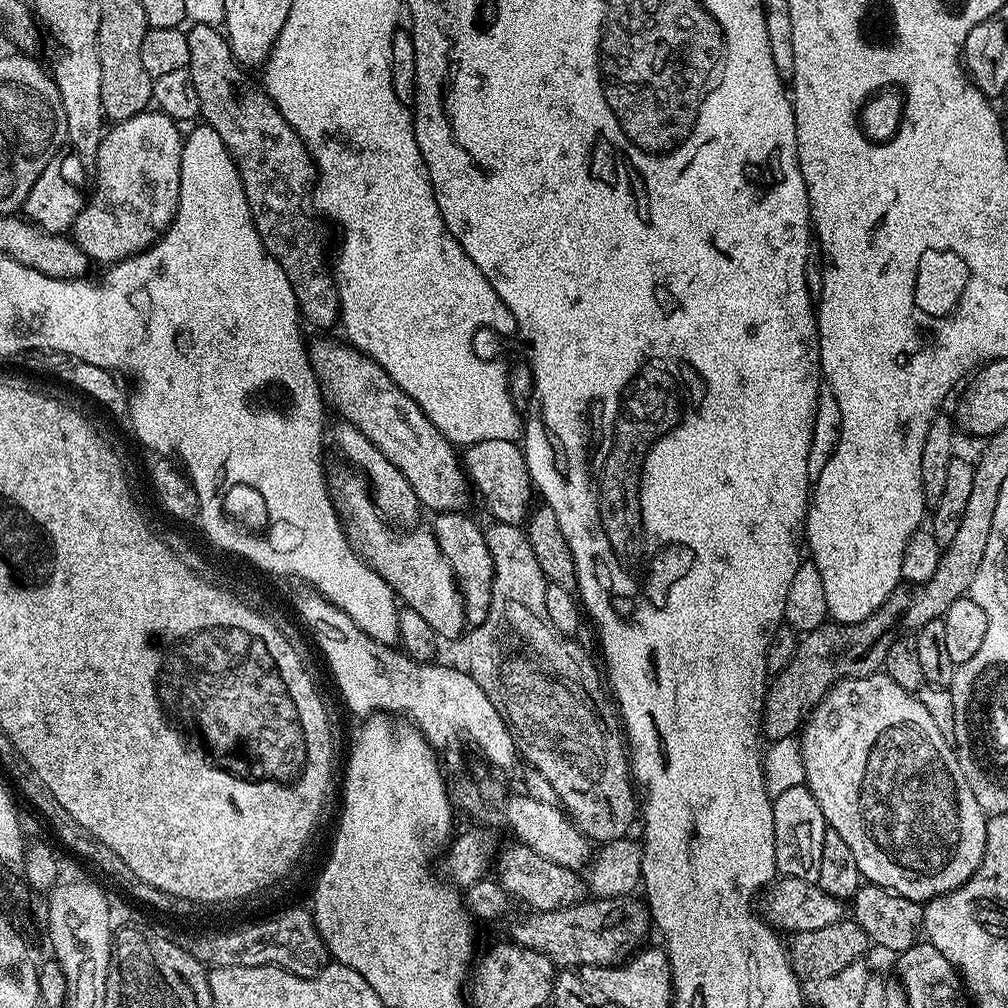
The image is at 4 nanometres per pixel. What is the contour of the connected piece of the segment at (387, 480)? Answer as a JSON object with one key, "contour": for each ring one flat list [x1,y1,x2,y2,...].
{"contour":[[347,422,339,423,333,428,331,425,330,440,332,436,337,450,357,468,353,468,357,473,366,477,367,483,370,485,372,503,375,504,377,512,385,521,391,522,393,525,415,525,419,521,416,519,419,518,420,512,422,513,422,505,420,499,414,494,410,482,406,482,402,470,398,470,398,466,394,466,394,462,390,462,390,458,386,458,386,454,382,454,382,450,378,450,378,446,374,446,374,442,370,442,370,438,366,438,366,434,362,434,362,430,358,430,358,426]]}

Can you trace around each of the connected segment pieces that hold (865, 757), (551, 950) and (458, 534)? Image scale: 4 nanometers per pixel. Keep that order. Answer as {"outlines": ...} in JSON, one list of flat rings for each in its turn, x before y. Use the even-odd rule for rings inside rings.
{"outlines":[[[885,674,857,676,855,680,840,680,809,712,798,739,804,763,804,784,814,794,824,815,825,825,836,832,838,838,846,842,846,846,850,846,850,854,854,854,854,862,858,862,858,870,867,883,889,888,902,898,927,902,936,896,944,896,947,892,960,888,974,874,974,870,978,870,986,850,988,816,982,810,982,806,978,806,978,798,974,798,974,790,970,790,966,774,962,774,962,766,956,757,955,747,949,740,942,738,934,718,930,718,926,706,922,706,920,699,911,691,898,686]],[[632,896,588,898,568,908,533,911,528,915,532,916,520,916,513,922,511,943,546,954,557,966,619,964,645,943,643,940,648,928,650,932,648,905,643,899]],[[457,510,455,512,437,512,434,516,436,521,434,521,433,524,430,524,430,531,434,534,434,538,440,547,440,552,446,558,446,562,450,562,450,570,454,574,456,585,460,588,460,602,464,606,464,619,469,625,475,626,482,622,486,622,486,614,490,614,490,594,492,593,492,582,494,580,494,558,490,554,490,546,486,546,486,538,484,537,485,529,483,527,479,528,479,526,467,516,468,514,469,513,464,510]]]}

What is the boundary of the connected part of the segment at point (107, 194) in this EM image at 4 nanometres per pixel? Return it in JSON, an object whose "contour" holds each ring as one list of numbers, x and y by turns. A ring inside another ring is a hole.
{"contour":[[145,110,136,116,131,116,125,120,113,123,104,133,100,140,98,152,94,161,96,167,96,189,92,192,92,197,87,197,86,203,81,207,80,213,76,216,75,222,70,229,71,239,75,240,77,249,88,255,89,261,100,263,100,266,111,266,117,264,119,260,125,260,131,256,137,256,139,252,145,252,151,244,156,243,172,223,172,215,178,206,178,194,180,193,180,163,182,162,182,150,184,141,182,132,179,132,177,121,170,119,165,112,159,110]]}

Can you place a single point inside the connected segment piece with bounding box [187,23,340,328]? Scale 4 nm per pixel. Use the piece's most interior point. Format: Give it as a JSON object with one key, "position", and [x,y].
{"position":[276,168]}

